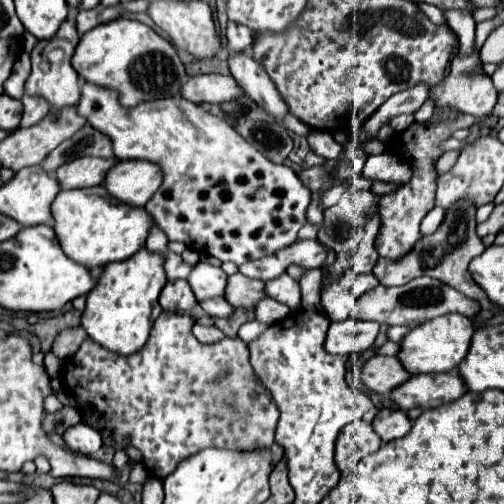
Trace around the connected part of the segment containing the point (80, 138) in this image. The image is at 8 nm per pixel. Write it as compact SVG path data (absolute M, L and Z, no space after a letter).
M86 125L72 139L64 141L64 145L58 145L52 151L52 155L46 157L42 167L44 167L46 173L54 173L62 163L78 159L78 157L84 157L84 155L114 157L112 141L104 133L98 133L98 129L94 129L92 125Z

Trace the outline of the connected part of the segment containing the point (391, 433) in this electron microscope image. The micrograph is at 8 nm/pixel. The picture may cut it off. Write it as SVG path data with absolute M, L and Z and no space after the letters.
M380 409L372 421L372 427L382 437L382 441L388 443L392 439L404 437L410 431L412 423L410 423L406 411L402 411L402 409Z

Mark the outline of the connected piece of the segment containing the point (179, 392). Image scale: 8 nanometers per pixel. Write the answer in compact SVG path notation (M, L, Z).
M162 311L152 325L152 333L140 349L128 357L118 353L108 353L102 345L84 339L74 357L62 363L62 385L64 389L88 411L84 411L82 421L98 431L110 433L114 439L114 449L122 451L132 445L142 451L144 467L156 479L168 477L180 461L206 449L206 447L226 447L226 449L260 449L274 443L274 431L280 419L280 411L272 401L268 389L256 379L250 361L248 345L238 337L226 337L220 343L202 345L192 333L194 319L186 313Z

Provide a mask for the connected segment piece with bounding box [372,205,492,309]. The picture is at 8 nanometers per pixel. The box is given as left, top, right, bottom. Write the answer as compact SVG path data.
M460 205L460 209L448 209L444 215L442 225L436 229L436 233L432 235L424 235L420 239L418 245L414 245L412 253L406 253L404 257L396 259L396 261L388 261L384 257L380 257L380 261L376 263L376 269L372 269L372 273L376 275L376 279L386 285L386 287L394 287L394 285L404 285L416 277L434 277L450 287L454 287L456 291L464 293L470 299L476 299L482 309L492 309L492 303L488 301L486 293L474 283L474 279L468 273L468 263L480 255L484 251L484 243L476 233L476 209L472 209L472 205Z

